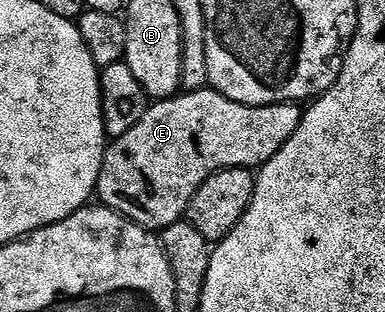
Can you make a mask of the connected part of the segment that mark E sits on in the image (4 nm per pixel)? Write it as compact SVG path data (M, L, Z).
M214 89L189 90L170 98L153 101L147 112L126 132L126 136L113 138L107 143L102 172L96 185L96 194L103 205L136 222L146 230L159 232L170 224L181 221L188 213L188 205L198 188L214 172L226 168L259 168L279 152L282 144L298 132L304 110L295 102L273 106L247 106L238 104Z

